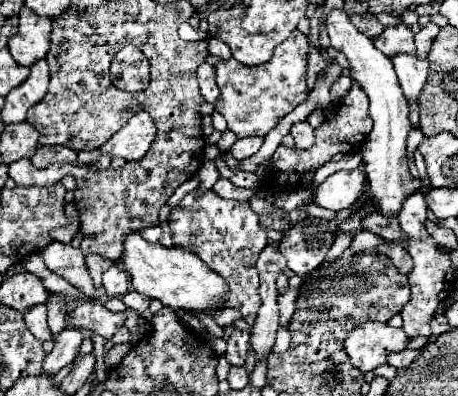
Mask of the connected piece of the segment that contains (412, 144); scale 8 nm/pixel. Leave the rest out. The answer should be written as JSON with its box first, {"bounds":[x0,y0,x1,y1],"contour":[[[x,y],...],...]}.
{"bounds":[406,128,425,178],"contour":[[[413,128],[407,137],[406,152],[408,166],[411,168],[411,176],[415,176],[415,178],[419,178],[419,174],[417,174],[417,168],[415,168],[414,151],[418,148],[419,144],[424,140],[424,138],[425,137],[420,128]]]}

